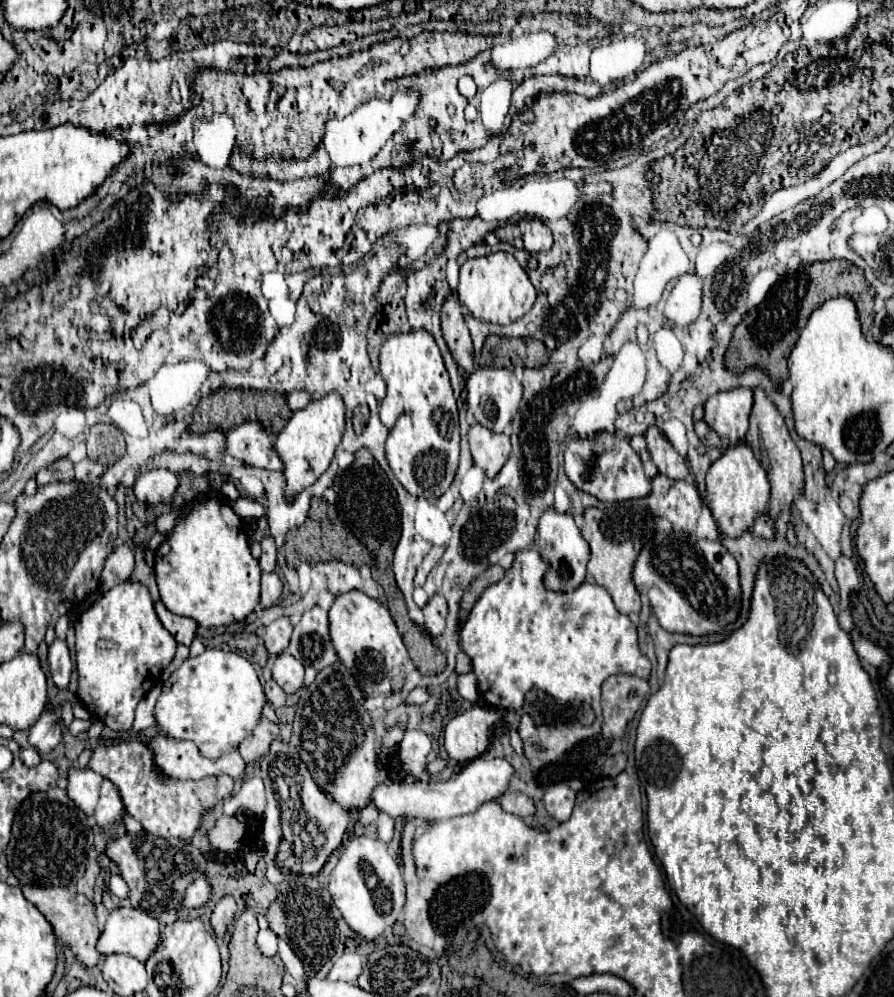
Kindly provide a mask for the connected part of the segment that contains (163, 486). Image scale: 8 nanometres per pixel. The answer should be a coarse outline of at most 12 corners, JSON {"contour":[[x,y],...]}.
{"contour":[[148,470],[136,478],[138,502],[170,502],[178,476],[170,470]]}

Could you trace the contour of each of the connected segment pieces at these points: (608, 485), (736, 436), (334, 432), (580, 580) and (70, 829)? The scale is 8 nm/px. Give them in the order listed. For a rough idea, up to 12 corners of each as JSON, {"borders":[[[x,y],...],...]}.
{"borders":[[[610,432],[574,438],[564,468],[602,502],[650,494],[640,456]],[[752,390],[714,394],[704,422],[728,444],[744,442]],[[328,394],[292,414],[274,442],[286,502],[328,468],[344,402]],[[546,510],[538,522],[544,588],[586,582],[590,546],[572,514]],[[62,788],[28,796],[6,848],[20,884],[68,888],[94,840]]]}

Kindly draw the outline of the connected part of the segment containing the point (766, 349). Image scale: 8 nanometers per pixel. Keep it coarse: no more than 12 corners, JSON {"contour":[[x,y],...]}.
{"contour":[[846,260],[802,264],[732,334],[724,366],[776,384],[806,320],[848,296],[872,340],[874,298]]}

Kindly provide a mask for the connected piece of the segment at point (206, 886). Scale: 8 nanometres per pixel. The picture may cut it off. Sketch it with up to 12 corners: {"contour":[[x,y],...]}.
{"contour":[[206,876],[190,884],[184,896],[186,908],[202,908],[212,900]]}

